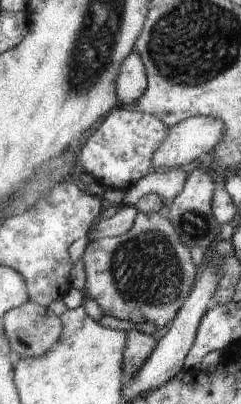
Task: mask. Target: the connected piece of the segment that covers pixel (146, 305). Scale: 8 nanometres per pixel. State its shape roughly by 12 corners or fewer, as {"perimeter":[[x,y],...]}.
{"perimeter":[[159,212],[84,251],[103,315],[166,330],[198,272]]}

